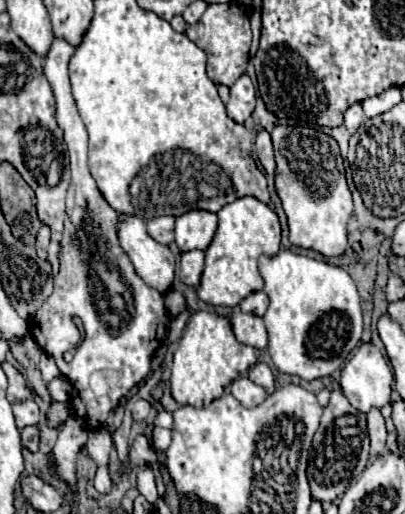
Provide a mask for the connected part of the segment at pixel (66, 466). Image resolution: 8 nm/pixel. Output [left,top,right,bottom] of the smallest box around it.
[53,416,87,484]

